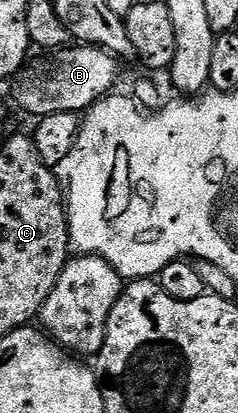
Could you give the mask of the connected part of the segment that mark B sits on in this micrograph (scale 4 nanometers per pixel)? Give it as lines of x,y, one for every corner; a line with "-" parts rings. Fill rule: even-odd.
74,45
57,52
53,59
50,71
31,66
23,70
17,80
18,103
33,117
65,111
85,113
117,88
114,86
118,83
119,60
99,47

